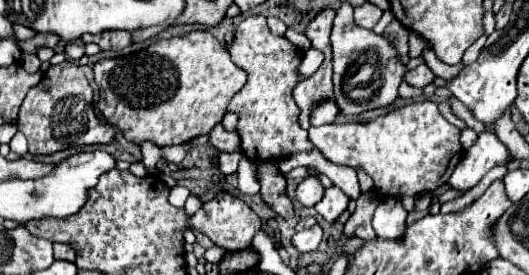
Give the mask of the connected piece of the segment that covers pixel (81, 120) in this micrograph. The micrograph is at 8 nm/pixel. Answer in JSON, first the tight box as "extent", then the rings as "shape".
{"extent":[16,62,116,156],"shape":[[[62,62],[58,66],[50,66],[44,72],[40,84],[36,84],[26,94],[18,112],[16,126],[28,138],[30,152],[36,156],[54,154],[70,146],[108,144],[116,134],[116,128],[106,126],[96,118],[92,106],[92,88],[74,62]]]}

